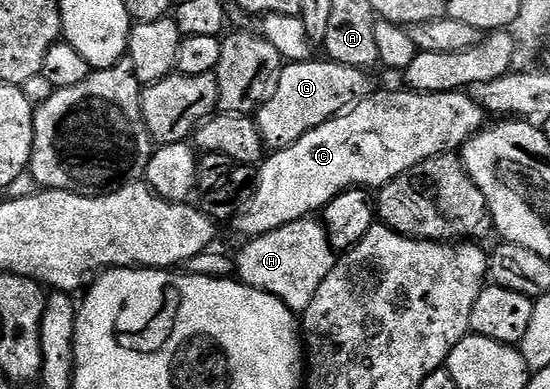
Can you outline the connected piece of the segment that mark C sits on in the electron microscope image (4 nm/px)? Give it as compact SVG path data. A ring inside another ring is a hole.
M408 88L400 89L378 89L357 105L349 107L345 113L319 124L319 128L311 128L311 132L295 140L295 144L272 151L260 163L255 196L251 196L247 208L243 208L243 212L232 219L231 226L242 234L242 239L258 238L267 232L275 232L280 226L316 215L324 211L327 203L335 200L335 196L345 190L386 186L391 180L395 180L395 176L423 164L423 160L460 151L486 125L485 109L475 104L468 93L452 90L442 94L416 94Z

